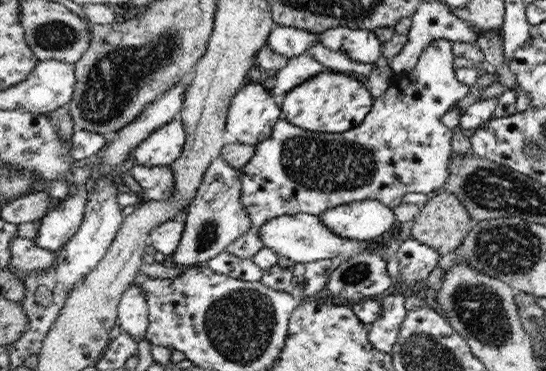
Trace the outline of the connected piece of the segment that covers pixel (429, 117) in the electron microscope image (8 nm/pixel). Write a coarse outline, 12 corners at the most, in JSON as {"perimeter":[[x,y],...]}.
{"perimeter":[[432,41],[342,133],[280,118],[240,169],[250,229],[448,181],[470,93]]}

